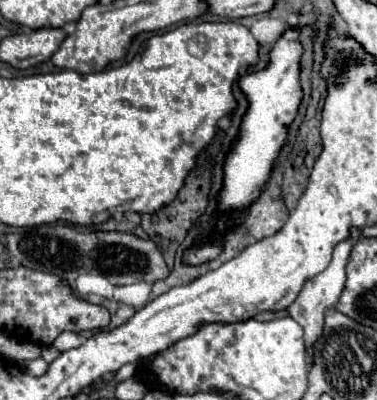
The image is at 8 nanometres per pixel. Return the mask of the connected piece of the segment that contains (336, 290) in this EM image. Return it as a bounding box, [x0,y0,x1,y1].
[289,229,361,357]

